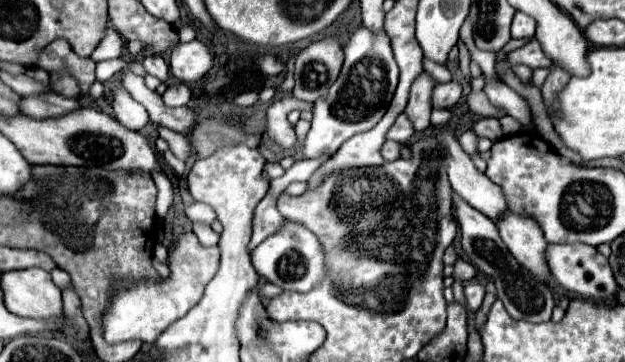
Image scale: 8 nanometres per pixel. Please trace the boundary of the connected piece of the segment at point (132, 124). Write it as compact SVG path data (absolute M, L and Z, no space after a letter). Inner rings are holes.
M119 88L119 90L113 92L111 108L113 108L115 120L117 120L121 126L125 126L127 130L139 132L139 130L145 128L145 124L149 122L147 110L145 110L139 102L135 102L125 88Z

